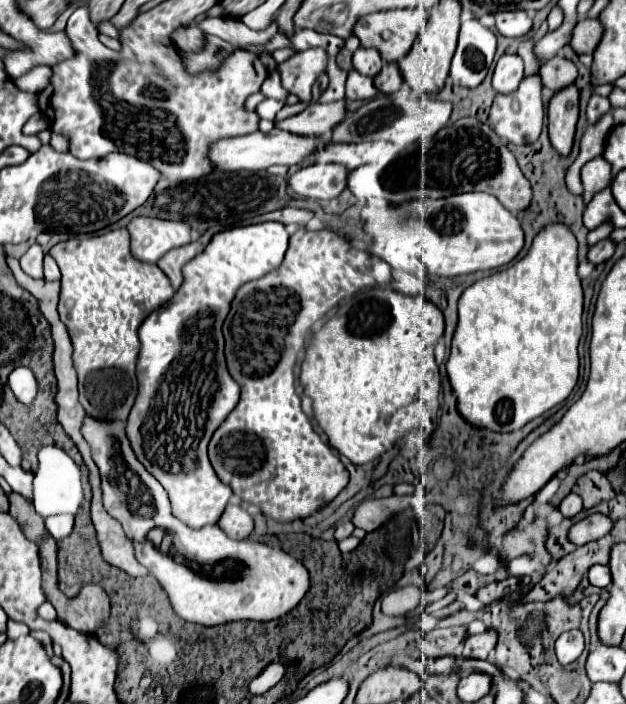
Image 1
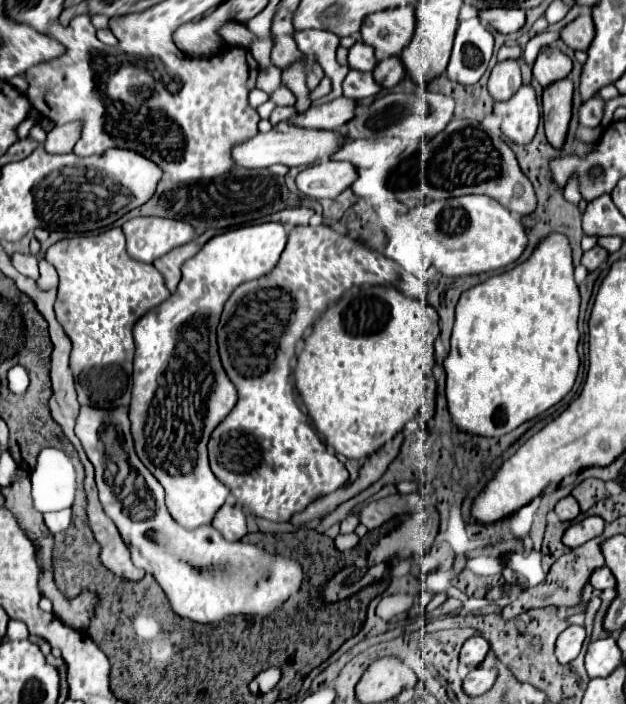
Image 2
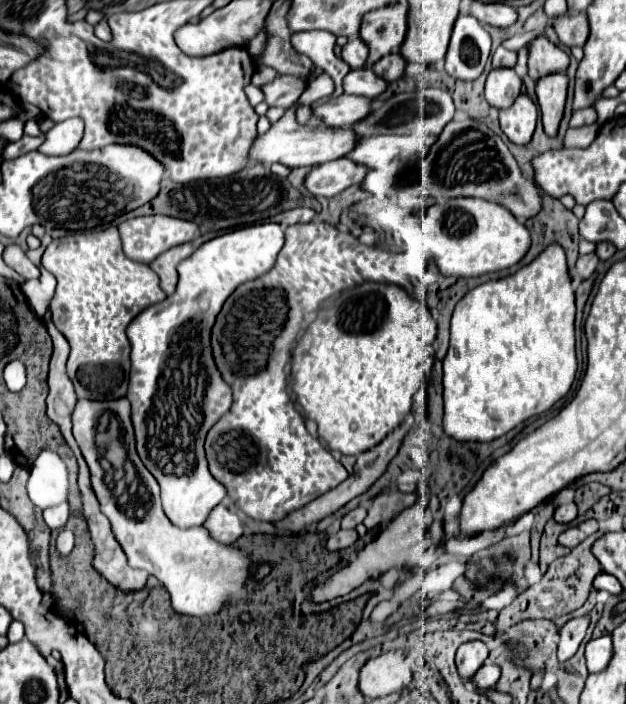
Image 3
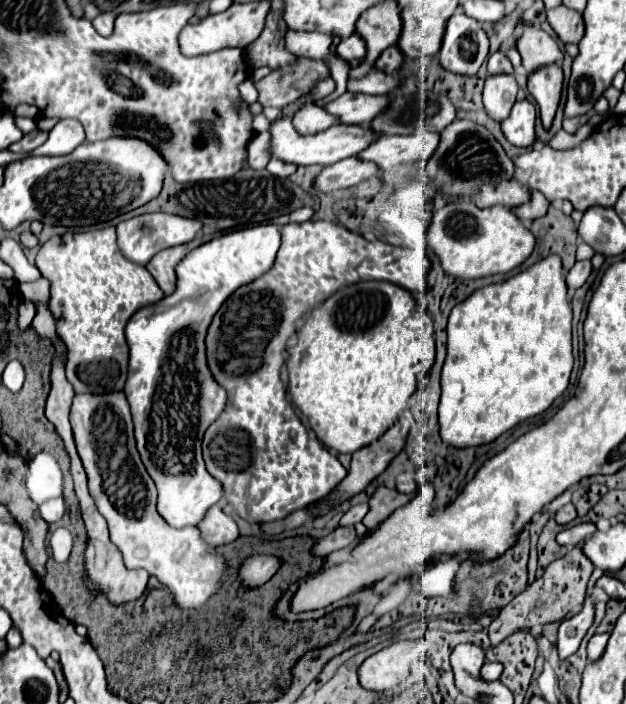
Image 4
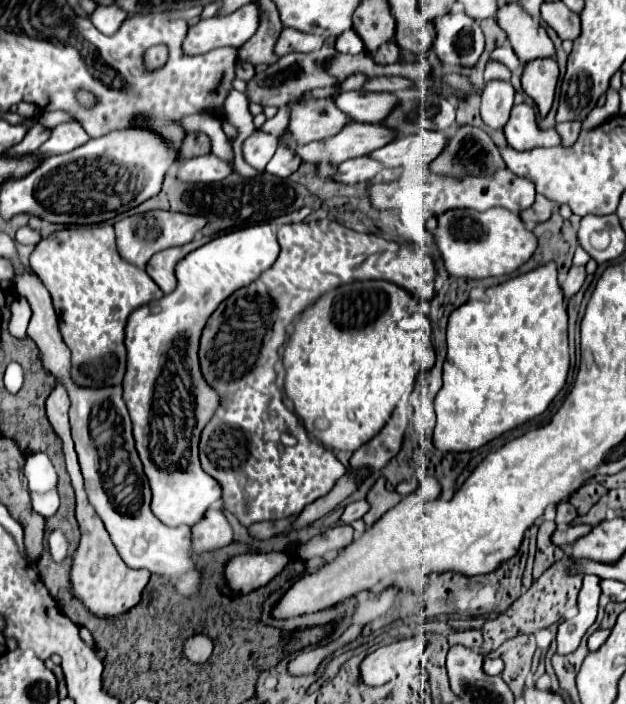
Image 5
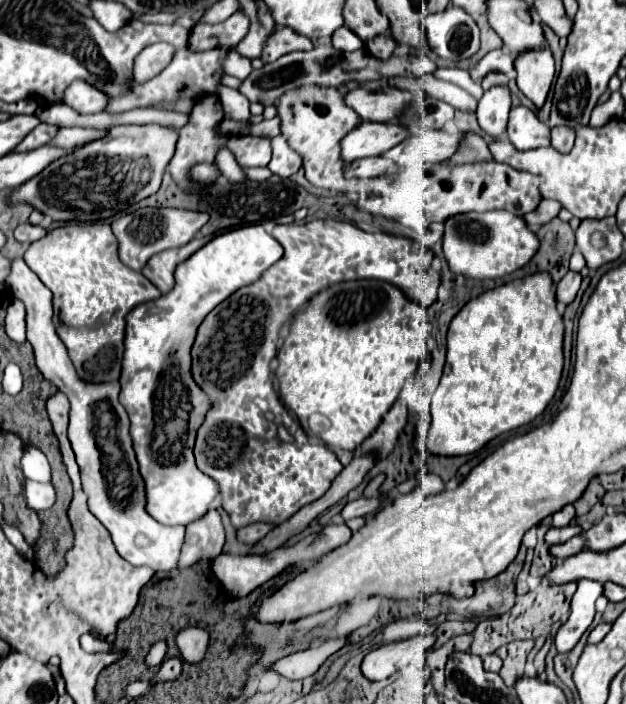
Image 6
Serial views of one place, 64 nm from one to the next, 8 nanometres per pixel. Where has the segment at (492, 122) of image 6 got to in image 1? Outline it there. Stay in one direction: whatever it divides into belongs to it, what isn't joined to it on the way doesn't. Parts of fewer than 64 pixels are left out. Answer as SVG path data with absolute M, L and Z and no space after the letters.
M504 54L496 64L492 86L496 92L508 94L518 88L522 76L524 76L524 62L520 54Z

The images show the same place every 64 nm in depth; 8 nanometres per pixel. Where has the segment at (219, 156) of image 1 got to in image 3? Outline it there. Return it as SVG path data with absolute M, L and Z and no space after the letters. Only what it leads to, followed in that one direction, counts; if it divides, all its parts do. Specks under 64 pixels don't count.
M288 108L286 114L272 124L272 128L258 136L248 152L248 160L256 162L256 164L274 164L280 162L288 168L298 168L298 166L318 166L330 160L338 160L340 156L344 156L344 152L348 152L348 148L352 148L352 144L356 144L358 136L352 136L352 130L344 130L344 128L324 128L324 126L302 126L296 122L294 116L294 108Z

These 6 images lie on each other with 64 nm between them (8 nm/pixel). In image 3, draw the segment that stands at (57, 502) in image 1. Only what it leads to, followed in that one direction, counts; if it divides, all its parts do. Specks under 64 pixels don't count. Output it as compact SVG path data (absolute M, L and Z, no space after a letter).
M52 450L40 452L30 468L28 496L40 510L58 506L68 500L68 466Z

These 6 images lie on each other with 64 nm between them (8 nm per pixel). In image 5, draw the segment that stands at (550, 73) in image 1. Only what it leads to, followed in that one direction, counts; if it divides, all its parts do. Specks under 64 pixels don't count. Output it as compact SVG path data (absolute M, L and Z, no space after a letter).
M518 4L500 6L496 20L500 28L506 30L508 40L522 64L528 64L538 58L556 56L556 48L546 30L538 22L534 22Z

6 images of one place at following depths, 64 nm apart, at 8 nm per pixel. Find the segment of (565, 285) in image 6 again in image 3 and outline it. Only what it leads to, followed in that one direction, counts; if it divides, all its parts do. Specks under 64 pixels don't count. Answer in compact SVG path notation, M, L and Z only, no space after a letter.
M596 252L584 254L584 256L580 256L578 262L576 262L576 274L578 274L582 280L586 280L588 276L592 276L592 272L596 270L596 266L598 266L598 254L596 254Z

